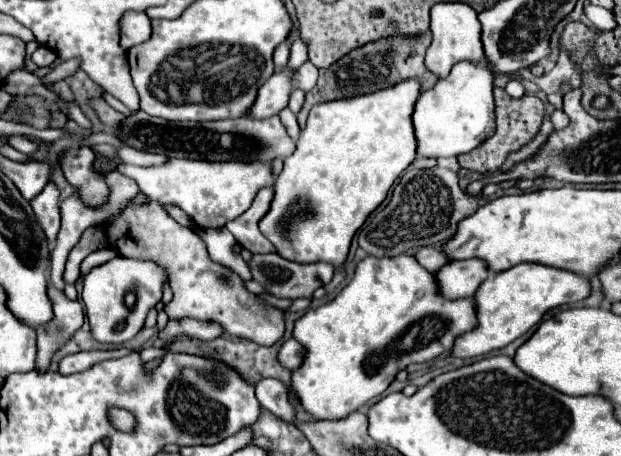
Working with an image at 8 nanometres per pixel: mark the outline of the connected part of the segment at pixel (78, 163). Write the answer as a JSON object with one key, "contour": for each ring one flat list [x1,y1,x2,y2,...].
{"contour":[[82,146,64,150,64,154,58,160,58,166,62,168,66,180,76,188,84,206,100,208,108,202,110,190,104,180,104,174,100,174,94,168,92,148]]}

